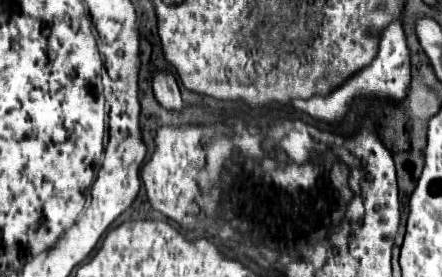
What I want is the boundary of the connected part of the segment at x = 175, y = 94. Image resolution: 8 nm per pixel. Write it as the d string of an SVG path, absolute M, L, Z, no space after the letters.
M158 72L152 78L152 88L154 88L154 96L160 102L160 106L168 112L182 112L184 102L180 98L180 90L178 84L174 80L174 76L170 72Z

